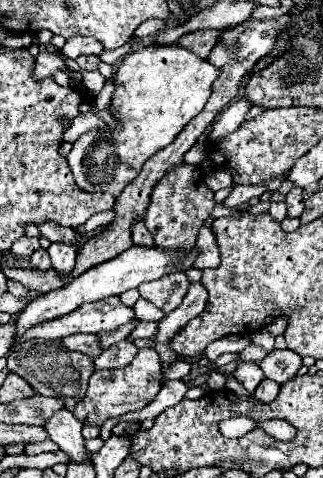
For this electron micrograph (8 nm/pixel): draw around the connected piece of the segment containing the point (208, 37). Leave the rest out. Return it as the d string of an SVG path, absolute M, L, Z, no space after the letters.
M196 30L196 32L188 32L184 34L178 44L192 50L194 54L198 54L200 58L208 58L208 54L212 52L212 48L218 44L218 40L222 38L224 30Z

